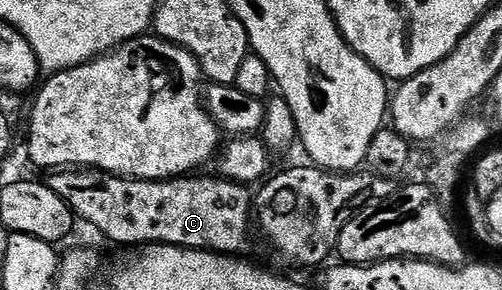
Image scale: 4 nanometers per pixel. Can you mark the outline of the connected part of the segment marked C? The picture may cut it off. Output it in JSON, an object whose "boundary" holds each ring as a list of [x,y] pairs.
{"boundary":[[[62,168],[51,173],[48,178],[48,185],[60,200],[64,200],[70,209],[74,211],[79,219],[82,218],[90,226],[95,226],[104,237],[118,246],[138,246],[134,248],[145,248],[148,246],[179,246],[189,250],[208,250],[212,254],[224,254],[227,256],[242,256],[250,246],[250,226],[252,230],[252,194],[245,185],[240,182],[229,182],[221,176],[214,178],[194,178],[198,176],[183,176],[181,178],[168,178],[161,182],[149,182],[143,178],[119,178],[116,174],[108,174],[105,170],[92,170],[89,168]]]}

